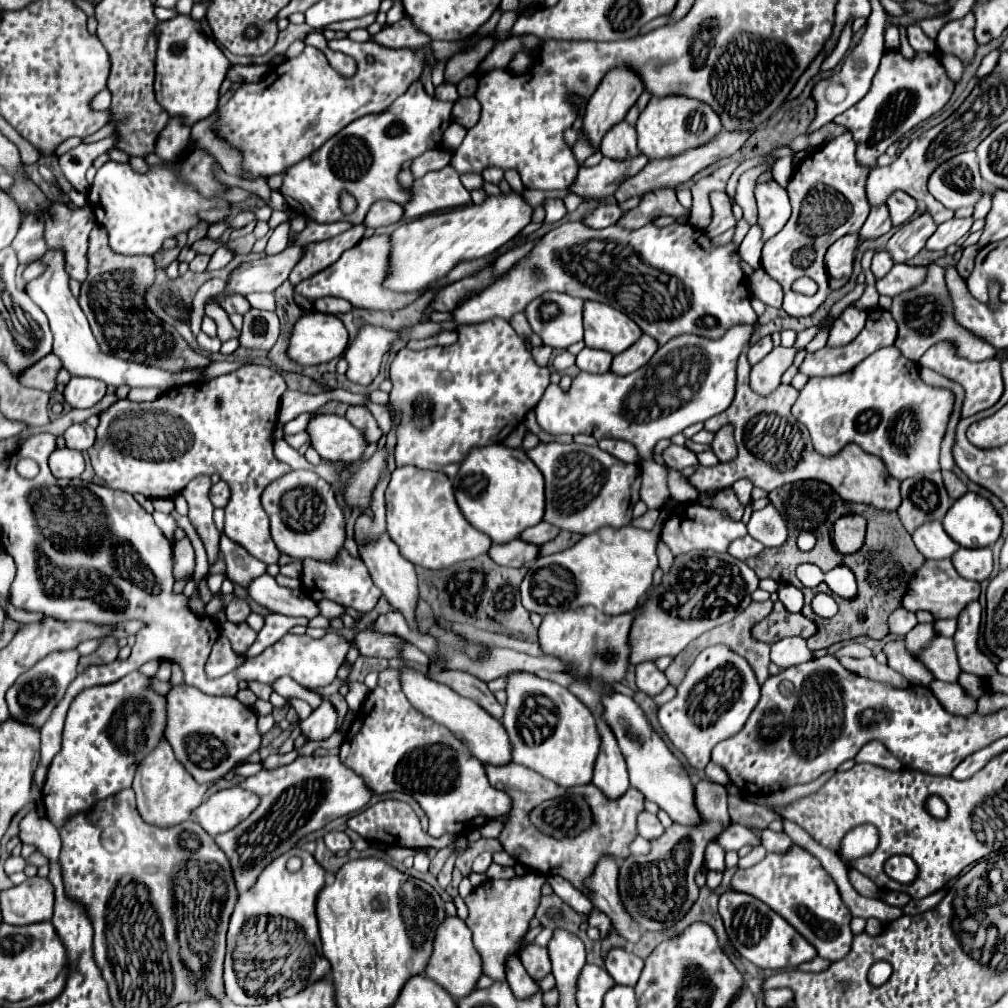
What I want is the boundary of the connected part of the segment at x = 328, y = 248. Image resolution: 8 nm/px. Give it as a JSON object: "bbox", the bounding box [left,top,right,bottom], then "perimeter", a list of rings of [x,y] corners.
{"bbox":[291,225,365,285],"perimeter":[[[355,225],[353,229],[337,235],[337,237],[331,237],[327,241],[321,241],[321,243],[309,243],[305,247],[305,255],[303,259],[299,261],[299,265],[295,265],[295,269],[291,271],[291,285],[299,285],[301,281],[313,277],[315,273],[327,269],[329,265],[333,265],[341,255],[343,251],[351,249],[353,245],[357,245],[361,239],[363,239],[363,233],[365,233],[365,225]]]}

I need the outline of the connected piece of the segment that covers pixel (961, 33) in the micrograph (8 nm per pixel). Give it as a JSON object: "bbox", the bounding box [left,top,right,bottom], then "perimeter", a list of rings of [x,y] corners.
{"bbox":[937,13,977,63],"perimeter":[[[973,13],[965,15],[959,21],[949,21],[937,37],[937,49],[943,53],[953,53],[963,63],[969,63],[977,49],[977,41],[973,37],[973,27],[975,27]]]}

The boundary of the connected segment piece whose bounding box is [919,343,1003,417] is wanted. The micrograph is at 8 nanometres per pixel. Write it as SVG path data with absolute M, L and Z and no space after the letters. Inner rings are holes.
M937 343L935 347L931 347L931 351L927 351L923 355L923 359L919 361L921 365L937 371L939 375L947 377L950 380L958 382L965 389L965 401L963 401L963 409L961 409L961 417L971 417L983 409L993 407L1001 395L1003 395L1003 377L1001 377L1001 363L996 357L979 362L971 362L967 359L957 357L953 347L947 347L947 343Z

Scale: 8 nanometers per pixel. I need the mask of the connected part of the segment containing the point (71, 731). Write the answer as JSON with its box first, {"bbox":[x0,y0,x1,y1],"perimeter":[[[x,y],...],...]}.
{"bbox":[43,671,167,827],"perimeter":[[[139,671],[123,679],[81,691],[67,713],[63,747],[55,755],[43,787],[47,817],[61,827],[71,815],[87,811],[99,799],[131,787],[137,765],[159,745],[167,725],[167,699],[153,691],[151,679]]]}

